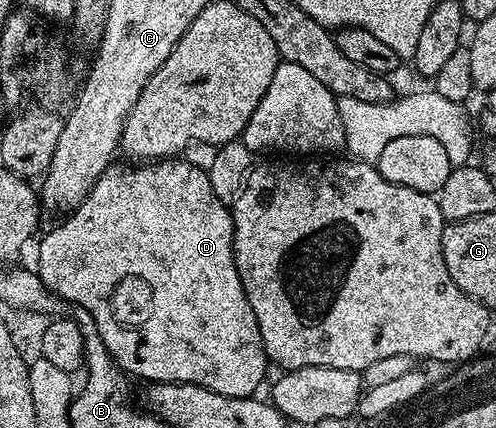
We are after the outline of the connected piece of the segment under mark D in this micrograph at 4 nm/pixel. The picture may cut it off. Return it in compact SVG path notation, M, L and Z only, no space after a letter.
M167 159L167 160L164 160L164 161L156 161L156 162L153 162L153 163L134 163L134 164L130 164L130 163L125 163L125 164L126 164L126 165L118 165L118 164L119 164L119 163L111 163L111 164L110 164L110 166L109 166L109 167L108 167L108 168L107 168L107 169L106 169L106 170L105 170L105 171L104 171L104 175L100 175L100 179L96 179L96 183L95 183L95 184L94 184L94 186L93 186L93 187L92 187L92 191L88 191L88 195L87 195L87 196L86 196L86 197L85 197L85 198L84 198L84 199L83 199L83 200L82 200L82 201L81 201L81 203L80 203L80 204L79 204L79 205L77 205L77 206L76 206L76 208L75 208L75 209L74 209L74 210L72 210L72 212L71 212L71 213L70 213L70 214L69 214L69 216L67 216L67 217L70 217L70 218L68 218L68 219L67 219L67 221L66 221L66 222L64 222L64 223L63 223L63 225L58 225L58 226L56 226L56 227L55 227L55 229L54 229L54 230L52 230L52 231L51 231L51 233L46 233L46 234L44 234L44 233L45 233L45 232L43 232L43 233L42 233L42 234L41 234L41 237L42 237L42 236L43 236L43 237L42 237L42 242L40 242L40 243L39 243L39 245L38 245L38 265L37 265L37 264L36 264L36 272L37 272L37 275L38 275L38 278L39 278L39 279L40 279L40 280L42 280L42 282L43 282L43 283L44 283L44 285L45 285L45 286L46 286L46 287L48 287L48 289L49 289L49 290L50 290L50 291L52 291L52 292L53 292L53 293L55 293L55 294L57 294L57 296L58 296L58 297L59 297L59 298L60 298L60 299L61 299L61 300L62 300L62 301L63 301L63 302L66 302L66 301L71 301L71 303L72 303L72 304L71 304L71 306L74 306L74 307L77 307L77 308L80 308L80 309L83 309L83 310L84 310L84 311L88 311L88 315L92 315L92 323L96 323L96 331L97 331L97 332L98 332L98 334L99 334L99 335L100 335L100 339L101 339L101 340L102 340L102 342L103 342L103 343L104 343L104 347L105 347L105 348L106 348L106 349L107 349L107 351L108 351L108 352L109 352L109 353L110 353L110 354L111 354L111 355L112 355L112 359L113 359L113 360L114 360L114 361L115 361L115 363L116 363L116 364L118 364L118 367L119 367L119 369L121 369L121 370L122 370L122 372L123 372L123 373L125 373L125 374L127 374L127 375L129 375L129 376L130 376L130 377L131 377L131 378L134 378L134 377L143 377L143 379L144 379L144 380L143 380L143 382L146 382L146 383L153 383L153 382L156 382L156 381L179 381L179 382L180 382L180 383L192 383L192 384L193 384L193 385L199 385L199 386L200 386L200 387L208 387L208 391L216 391L216 395L228 395L228 396L229 396L229 397L252 397L252 396L255 396L255 394L257 394L257 393L258 393L258 392L259 392L259 391L258 391L258 390L257 390L257 389L258 389L258 388L260 388L260 387L261 387L261 388L263 388L263 385L264 385L264 379L265 379L265 369L266 369L266 365L267 365L267 362L268 362L268 358L267 358L267 356L266 356L266 352L265 352L265 351L264 351L264 343L263 343L263 342L262 342L262 340L261 340L261 339L260 339L260 327L259 327L259 326L258 326L258 324L257 324L257 323L256 323L256 315L252 315L252 303L248 303L248 295L247 295L247 294L246 294L246 292L245 292L245 291L244 291L244 287L243 287L243 286L242 286L242 284L241 284L241 283L240 283L240 275L239 275L239 274L238 274L238 268L237 268L237 267L236 267L236 263L235 263L235 262L234 262L234 215L233 215L233 212L232 212L232 209L231 209L231 206L230 206L230 205L229 205L229 204L227 204L227 202L225 202L225 201L222 201L222 200L221 200L221 199L219 199L219 198L218 198L218 196L217 196L217 195L216 195L216 191L212 191L212 183L211 183L211 182L210 182L210 175L209 175L209 172L207 172L207 170L205 170L205 169L201 169L201 168L200 168L200 167L192 167L192 163L188 163L188 162L187 162L187 161L186 161L186 160L184 160L184 159Z

